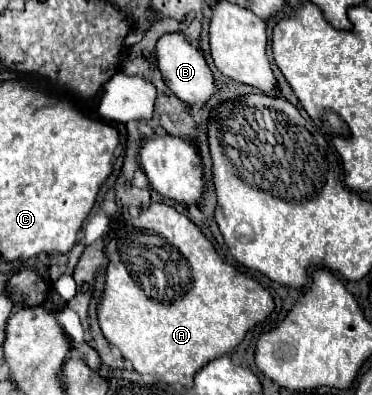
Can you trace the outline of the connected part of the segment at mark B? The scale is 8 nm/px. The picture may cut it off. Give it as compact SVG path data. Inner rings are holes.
M167 34L157 42L157 62L159 62L159 70L163 74L165 84L169 86L169 90L181 100L185 102L189 108L193 106L203 106L209 102L209 98L213 94L217 94L217 84L213 80L213 74L201 54L199 48L195 48L193 44L189 44L181 34Z

